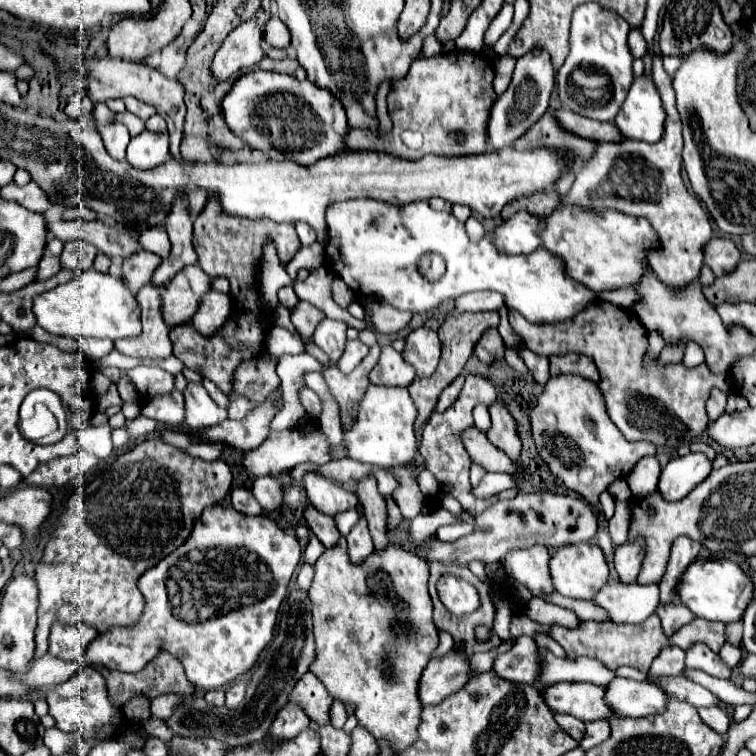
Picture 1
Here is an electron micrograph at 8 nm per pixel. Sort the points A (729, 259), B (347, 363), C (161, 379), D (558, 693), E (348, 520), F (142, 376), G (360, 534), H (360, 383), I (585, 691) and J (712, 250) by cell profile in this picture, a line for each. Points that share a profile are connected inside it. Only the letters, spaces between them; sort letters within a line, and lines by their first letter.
A J
B
C F
D I
E
G
H

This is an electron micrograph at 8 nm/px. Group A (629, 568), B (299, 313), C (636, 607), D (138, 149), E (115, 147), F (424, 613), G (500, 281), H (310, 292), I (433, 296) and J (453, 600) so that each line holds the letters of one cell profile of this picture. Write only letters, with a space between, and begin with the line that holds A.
A
B
C
D
E
F
G I
H
J

